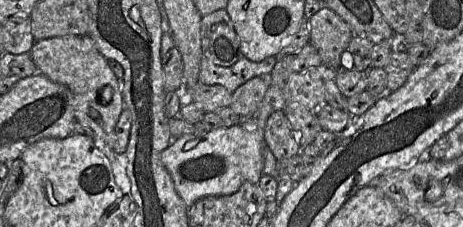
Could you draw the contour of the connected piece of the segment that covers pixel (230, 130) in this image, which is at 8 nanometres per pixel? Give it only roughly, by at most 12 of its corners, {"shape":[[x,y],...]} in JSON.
{"shape":[[264,129],[173,139],[161,160],[185,205],[258,184]]}

